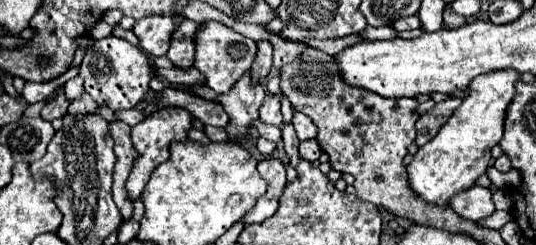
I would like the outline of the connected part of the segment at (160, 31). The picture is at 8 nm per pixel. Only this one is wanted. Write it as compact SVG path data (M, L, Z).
M159 16L141 18L133 26L133 32L139 38L141 48L153 56L165 56L167 54L173 30L175 30L173 20L171 18L159 18Z

